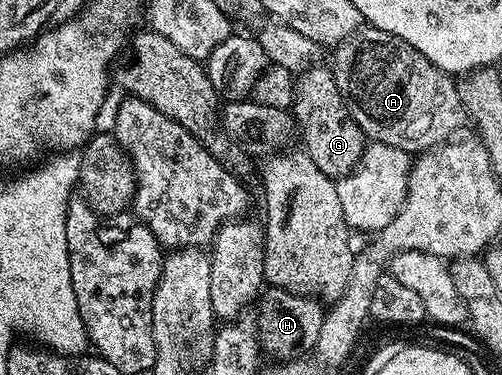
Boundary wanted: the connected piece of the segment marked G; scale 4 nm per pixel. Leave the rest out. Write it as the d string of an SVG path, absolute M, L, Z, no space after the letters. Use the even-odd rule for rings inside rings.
M312 65L295 79L295 98L293 100L293 118L297 124L298 134L303 134L302 150L333 180L340 180L358 165L363 156L365 136L363 130L353 121L341 93L337 89L337 81L333 77L330 66Z

